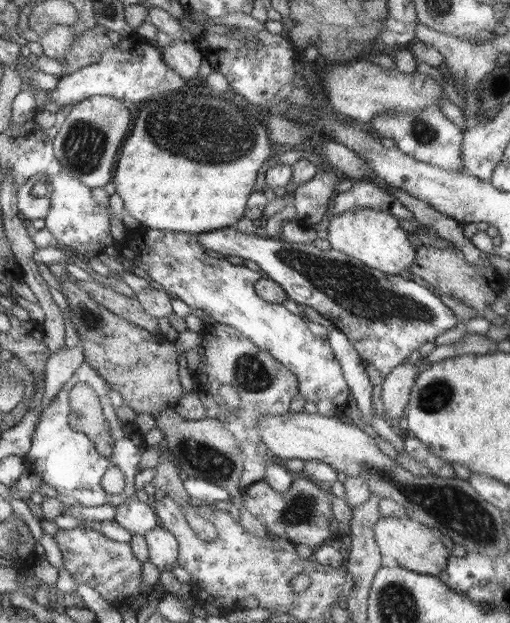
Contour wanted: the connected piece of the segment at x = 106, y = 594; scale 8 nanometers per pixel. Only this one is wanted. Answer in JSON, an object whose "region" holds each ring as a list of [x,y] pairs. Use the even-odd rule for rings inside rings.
{"region":[[[84,526],[73,529],[61,527],[54,534],[58,548],[62,551],[63,569],[75,580],[75,584],[85,584],[95,588],[103,599],[112,604],[133,599],[142,587],[142,561],[135,557],[129,543],[119,543],[106,535]]]}

